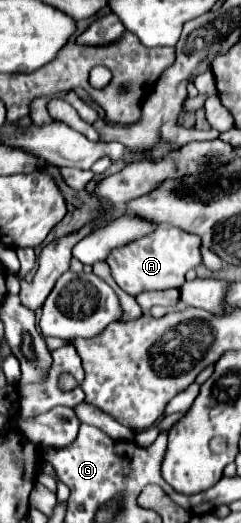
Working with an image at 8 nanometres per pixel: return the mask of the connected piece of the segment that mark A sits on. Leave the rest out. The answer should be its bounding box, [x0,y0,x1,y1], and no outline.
[105,226,203,296]

